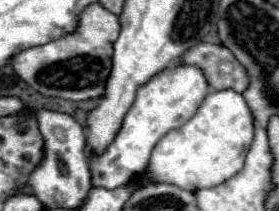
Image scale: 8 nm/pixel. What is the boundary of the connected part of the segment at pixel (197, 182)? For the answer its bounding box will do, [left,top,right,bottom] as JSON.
[140,89,252,193]

